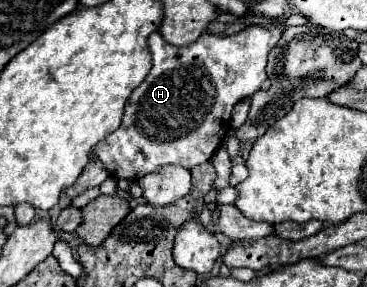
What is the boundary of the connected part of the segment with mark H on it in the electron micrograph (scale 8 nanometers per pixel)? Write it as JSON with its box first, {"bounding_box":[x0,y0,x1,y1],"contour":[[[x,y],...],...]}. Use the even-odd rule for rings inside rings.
{"bounding_box":[95,26,281,182],"contour":[[[249,26],[233,36],[215,36],[205,32],[193,44],[173,46],[165,42],[159,32],[153,32],[147,40],[153,60],[151,70],[147,78],[131,92],[137,94],[139,100],[129,100],[125,104],[121,126],[95,146],[95,154],[107,172],[117,180],[127,178],[135,182],[167,164],[179,164],[191,170],[193,166],[207,162],[231,130],[233,106],[243,98],[251,98],[267,80],[267,54],[273,50],[279,38],[281,30],[277,28]]]}

